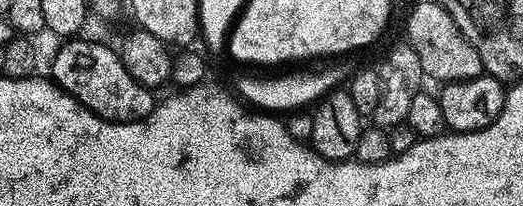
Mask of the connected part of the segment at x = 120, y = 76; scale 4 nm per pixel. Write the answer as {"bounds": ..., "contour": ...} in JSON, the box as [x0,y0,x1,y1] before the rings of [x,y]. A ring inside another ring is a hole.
{"bounds":[52,39,155,121],"contour":[[[69,39],[53,57],[52,80],[69,93],[83,107],[87,107],[104,121],[142,121],[155,104],[154,94],[145,85],[140,85],[123,67],[116,48],[108,49],[97,41]]]}

